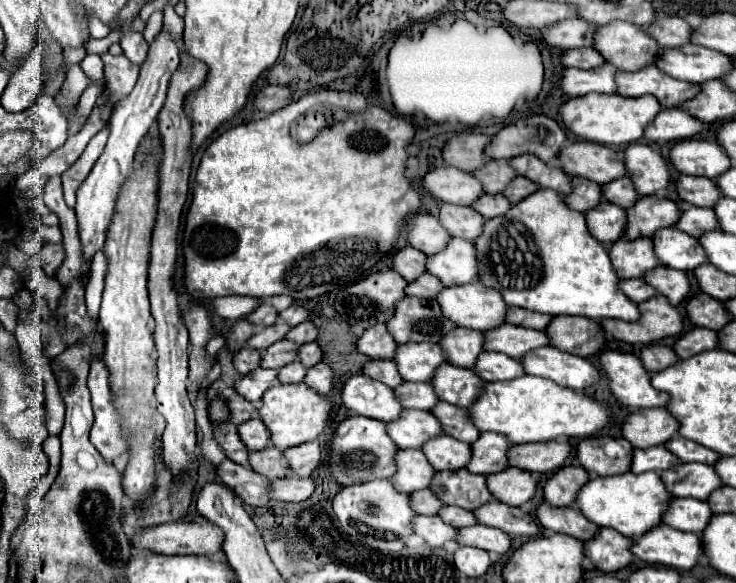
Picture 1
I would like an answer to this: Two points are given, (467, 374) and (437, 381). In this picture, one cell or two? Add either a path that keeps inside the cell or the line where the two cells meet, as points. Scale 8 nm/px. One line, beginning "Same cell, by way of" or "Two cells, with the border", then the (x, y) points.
Same cell, by way of (446, 377)

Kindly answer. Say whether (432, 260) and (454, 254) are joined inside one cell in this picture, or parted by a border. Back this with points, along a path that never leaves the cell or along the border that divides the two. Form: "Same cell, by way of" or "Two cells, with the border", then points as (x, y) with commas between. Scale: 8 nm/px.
Same cell, by way of (443, 257)

